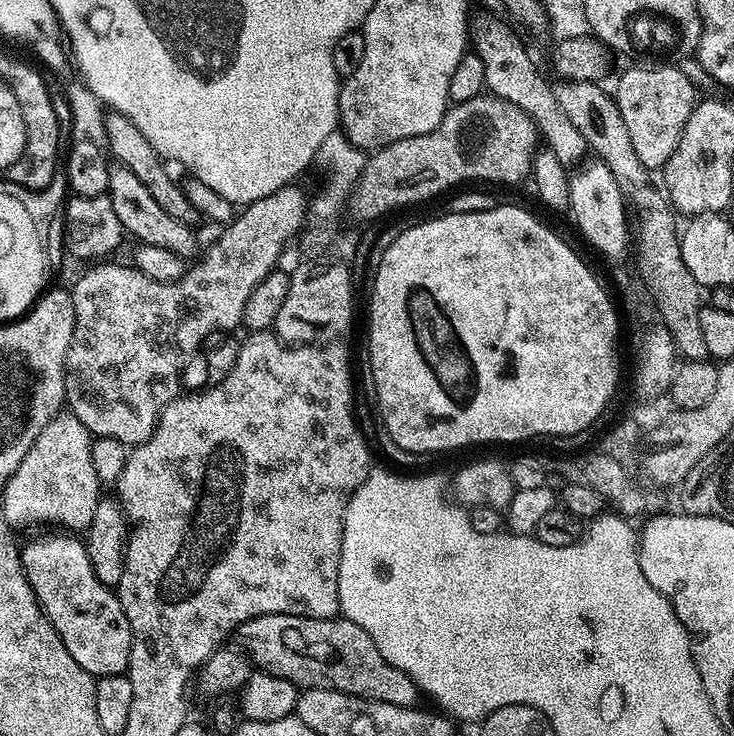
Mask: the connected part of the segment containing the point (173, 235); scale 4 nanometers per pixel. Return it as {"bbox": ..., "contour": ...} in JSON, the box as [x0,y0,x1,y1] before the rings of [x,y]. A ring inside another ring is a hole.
{"bbox":[106,166,196,258],"contour":[[[116,166],[111,169],[106,195],[110,198],[114,214],[118,214],[118,222],[122,222],[125,233],[131,239],[133,236],[134,239],[141,240],[139,243],[149,248],[165,248],[181,258],[192,255],[195,257],[196,236],[191,232],[191,227],[178,222],[178,218],[170,218],[170,214],[166,214],[166,210],[162,210],[162,206],[158,206],[158,202],[150,198],[150,190],[146,190],[139,175],[124,167],[126,166]]]}

